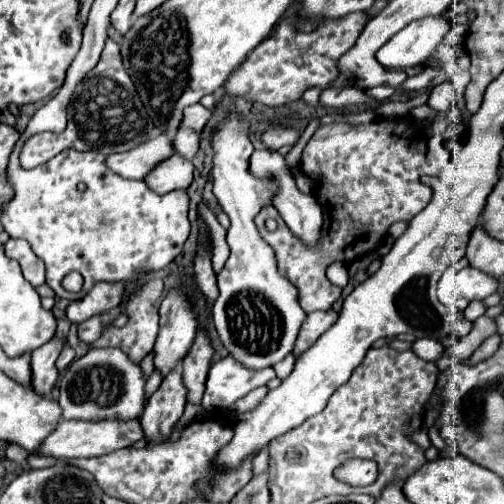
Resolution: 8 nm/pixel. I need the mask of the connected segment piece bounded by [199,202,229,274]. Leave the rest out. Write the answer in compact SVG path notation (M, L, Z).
M205 202L199 204L199 214L207 222L207 226L211 228L211 234L213 234L213 258L211 258L211 262L213 262L213 272L219 274L221 268L225 266L225 260L229 258L229 244L225 240L225 230L219 226L215 214L207 208Z

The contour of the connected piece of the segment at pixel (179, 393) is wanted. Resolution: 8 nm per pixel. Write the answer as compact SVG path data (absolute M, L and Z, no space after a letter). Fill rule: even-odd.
M175 368L175 372L169 372L169 376L163 378L161 386L151 394L141 416L141 426L149 444L163 442L171 436L171 428L183 416L185 402L185 384L181 382L179 368Z

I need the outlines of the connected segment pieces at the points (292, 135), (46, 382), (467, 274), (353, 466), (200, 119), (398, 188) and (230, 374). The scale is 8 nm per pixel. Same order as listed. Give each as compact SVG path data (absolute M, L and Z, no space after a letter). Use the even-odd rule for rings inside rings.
M269 126L265 134L261 136L261 140L265 146L279 150L281 146L293 146L299 140L299 132L291 128L283 128L283 126Z
M51 338L47 344L31 352L31 372L33 372L33 390L37 394L49 394L57 382L57 368L55 360L65 346L65 338Z
M464 268L459 273L459 283L463 285L463 294L467 300L485 300L499 288L497 278L477 268Z
M345 460L345 464L341 464L341 468L337 468L335 472L337 480L349 484L349 486L367 486L371 482L375 482L377 476L377 466L371 460Z
M193 104L183 110L183 122L173 138L173 148L177 154L185 156L187 160L193 160L199 150L199 140L205 124L211 118L211 110L207 110L201 104Z
M403 118L379 120L359 126L331 124L315 130L303 150L301 170L317 172L323 176L323 180L317 184L317 202L325 212L319 246L315 250L309 250L301 240L297 240L273 206L265 206L254 219L261 238L269 242L275 252L277 270L297 288L299 304L301 308L305 308L307 314L315 310L329 310L331 304L341 296L341 288L333 286L325 276L325 268L331 262L351 262L365 252L375 250L387 236L387 228L393 222L411 220L431 202L433 188L423 184L421 176L437 176L435 169L440 173L442 168L452 165L452 156L442 143L450 121L452 120L433 121L433 135L441 140L433 146L433 155L427 155L425 132L417 126L413 128ZM439 150L443 150L443 156L437 154L442 153ZM427 158L431 164L427 164ZM267 218L277 220L279 226L275 232L265 230Z
M227 356L215 362L207 376L207 390L203 394L201 406L211 412L213 408L227 410L239 398L249 394L257 386L265 386L271 378L275 378L273 368L265 370L251 370L245 368L233 356Z

